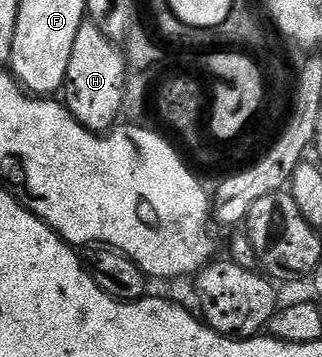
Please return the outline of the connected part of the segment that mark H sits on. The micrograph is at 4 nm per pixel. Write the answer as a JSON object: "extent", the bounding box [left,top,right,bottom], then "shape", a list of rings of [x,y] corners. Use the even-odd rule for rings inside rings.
{"extent":[63,22,127,134],"shape":[[[91,22],[79,26],[71,62],[67,62],[67,78],[63,89],[63,103],[69,113],[89,132],[104,134],[122,119],[125,107],[127,61],[124,51],[109,40]]]}

